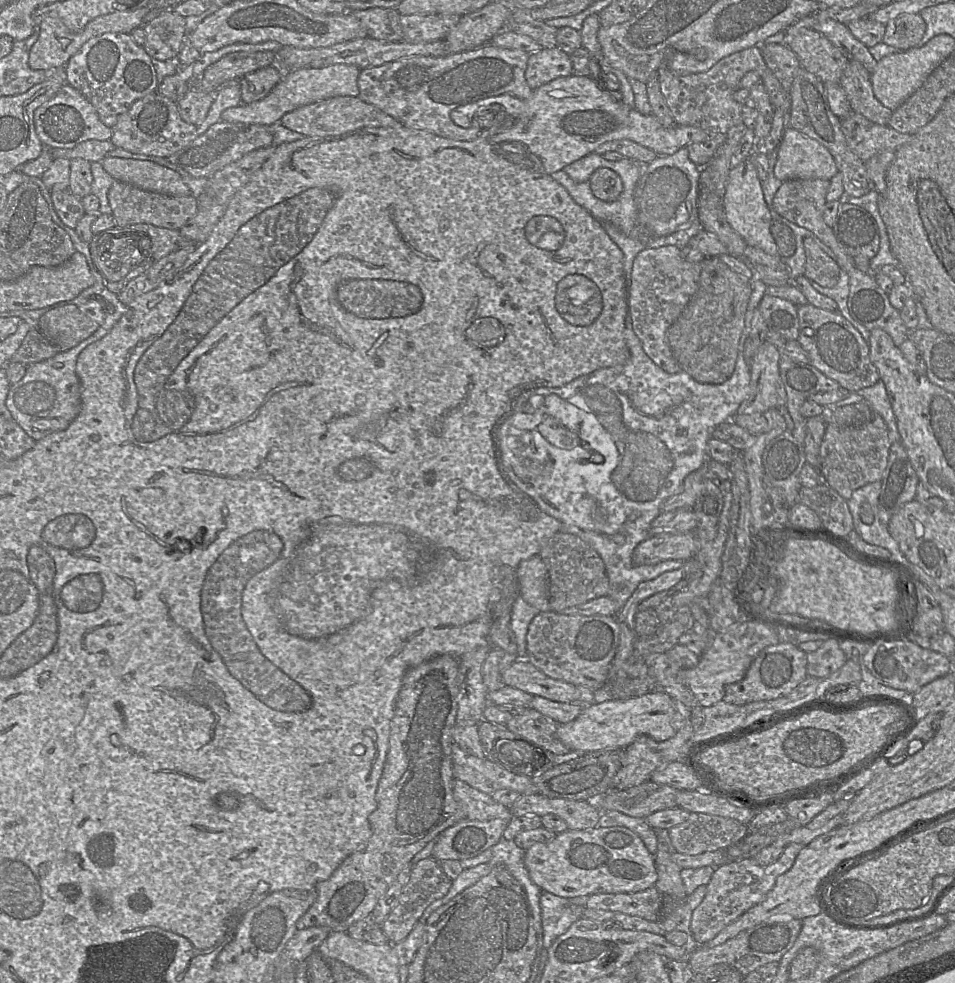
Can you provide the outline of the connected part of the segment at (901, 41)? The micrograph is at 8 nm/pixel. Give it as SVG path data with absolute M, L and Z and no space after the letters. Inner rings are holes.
M903 13L886 24L883 43L901 50L916 47L926 31L926 23L920 13Z

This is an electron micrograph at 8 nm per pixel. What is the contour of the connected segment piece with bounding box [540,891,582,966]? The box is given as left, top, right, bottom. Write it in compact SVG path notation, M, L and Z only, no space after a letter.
M542 892L540 896L543 943L546 949L544 966L548 959L548 949L553 942L564 934L581 917L581 908L569 899Z

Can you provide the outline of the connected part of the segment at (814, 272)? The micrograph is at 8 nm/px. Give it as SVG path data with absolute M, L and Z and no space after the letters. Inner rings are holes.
M812 237L804 239L804 249L806 268L803 275L823 287L834 287L841 270L835 259L827 255Z

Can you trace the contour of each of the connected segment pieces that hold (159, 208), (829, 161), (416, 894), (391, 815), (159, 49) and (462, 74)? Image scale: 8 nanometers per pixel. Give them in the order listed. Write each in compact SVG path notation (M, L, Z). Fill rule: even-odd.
M119 180L112 183L108 191L108 200L117 226L146 223L157 227L179 230L197 213L197 198L192 195L171 196L144 190Z
M792 127L783 131L774 168L777 179L831 180L837 172L833 156L822 144Z
M433 857L413 864L409 879L402 889L396 906L380 926L389 942L398 944L403 941L413 930L425 909L434 901L444 897L451 885L452 880L443 872L440 862Z
M452 655L434 657L407 671L391 721L389 749L376 791L377 808L368 817L371 837L362 849L345 858L328 879L315 885L317 898L298 919L297 930L324 926L331 932L346 932L353 923L373 911L402 869L419 851L444 830L466 819L453 794L452 730L456 725L459 690L459 659Z
M166 9L143 25L146 53L154 59L166 61L177 58L186 39L185 17L173 9Z
M486 44L474 50L447 56L415 56L403 58L385 63L381 66L361 69L358 77L358 97L362 101L376 106L407 128L425 130L452 140L488 140L492 136L509 129L514 123L512 117L507 115L502 125L499 125L499 122L494 120L495 116L493 116L489 121L490 124L482 124L481 121L481 127L462 128L452 121L450 114L461 105L503 94L510 94L519 99L530 98L533 90L529 87L525 79L528 58L529 54L527 52L500 48L492 44Z

